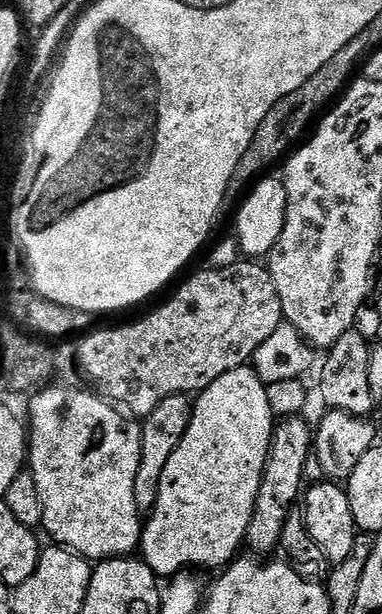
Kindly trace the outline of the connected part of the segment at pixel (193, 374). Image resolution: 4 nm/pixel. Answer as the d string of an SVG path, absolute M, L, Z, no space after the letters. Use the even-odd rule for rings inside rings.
M239 262L226 269L210 268L206 272L198 272L151 316L135 324L126 324L123 328L91 331L78 348L78 364L83 374L103 397L128 410L131 417L145 418L156 410L160 402L164 402L164 398L197 394L212 386L216 378L228 374L228 370L249 365L258 347L268 342L268 338L272 338L272 334L284 323L274 280L269 271L258 264L261 263Z

